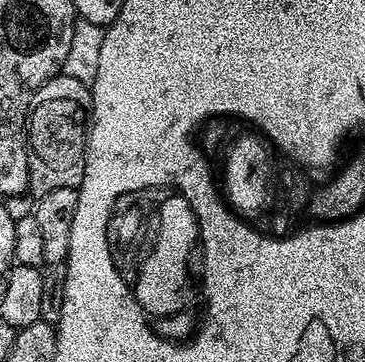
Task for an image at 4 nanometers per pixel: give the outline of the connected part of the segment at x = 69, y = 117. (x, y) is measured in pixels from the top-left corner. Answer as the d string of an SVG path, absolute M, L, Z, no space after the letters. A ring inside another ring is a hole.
M62 73L53 76L31 102L25 146L29 161L29 191L36 200L56 189L78 189L85 173L87 133L91 122L91 89Z

